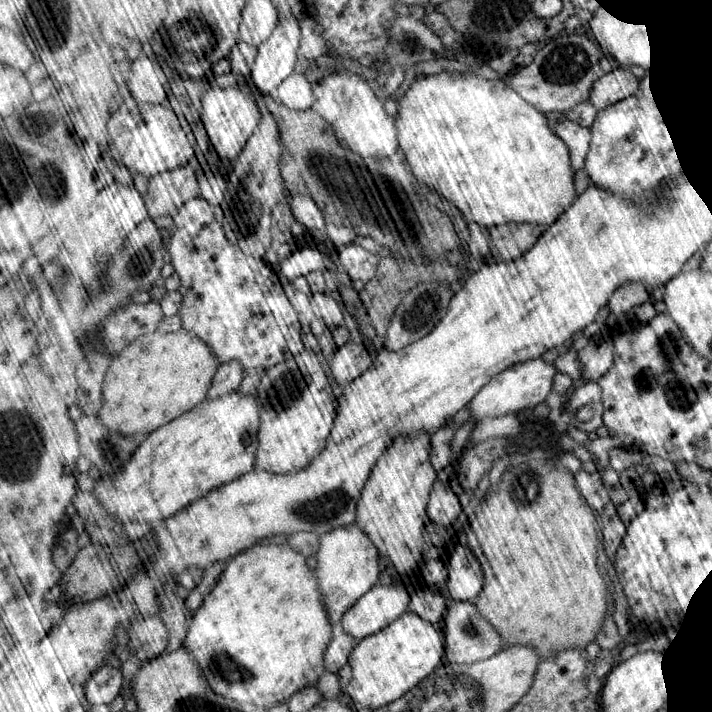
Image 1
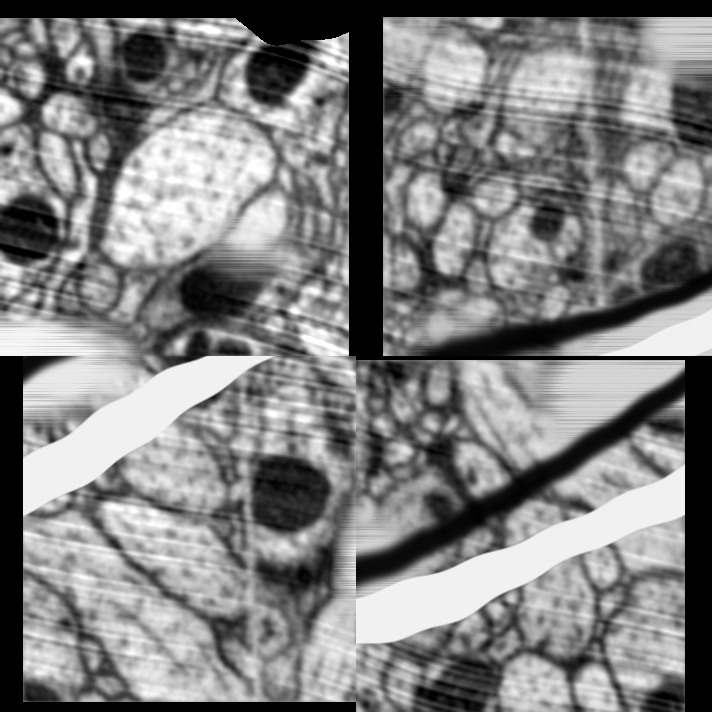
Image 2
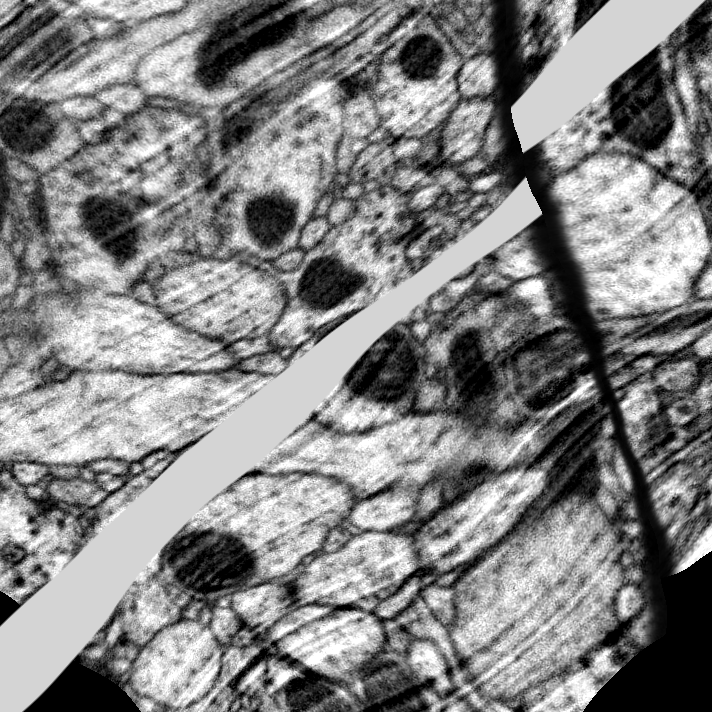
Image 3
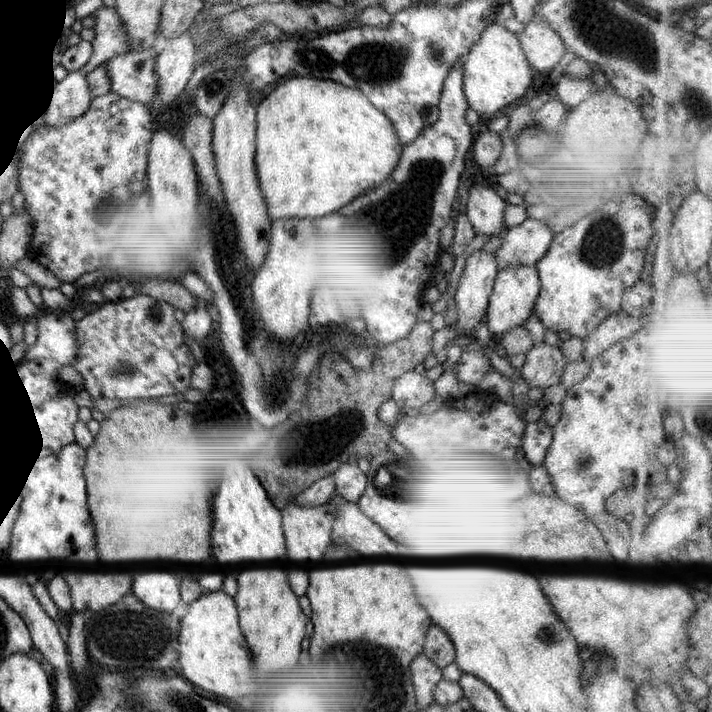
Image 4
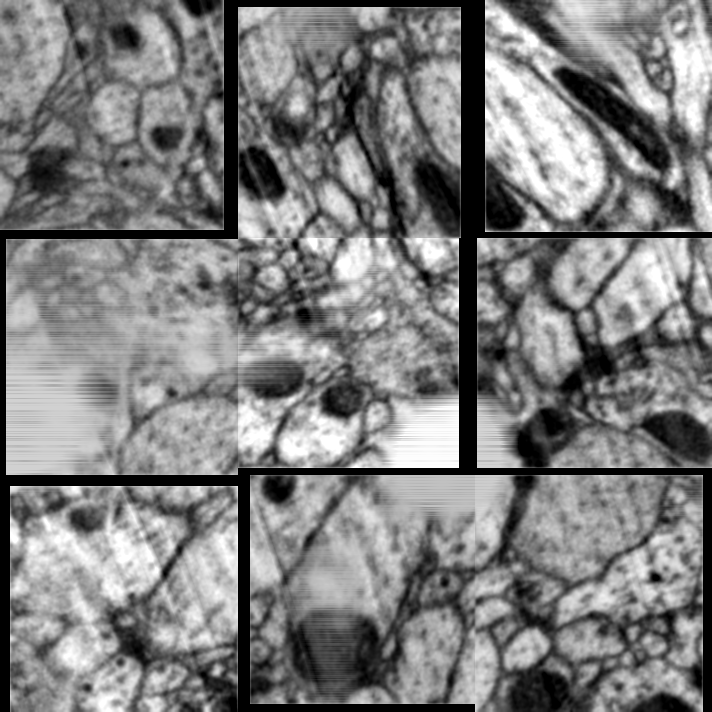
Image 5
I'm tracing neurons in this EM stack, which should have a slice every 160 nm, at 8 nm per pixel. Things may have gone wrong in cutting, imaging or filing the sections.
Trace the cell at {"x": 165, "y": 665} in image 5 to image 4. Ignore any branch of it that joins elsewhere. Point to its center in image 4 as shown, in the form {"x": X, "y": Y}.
{"x": 484, "y": 701}

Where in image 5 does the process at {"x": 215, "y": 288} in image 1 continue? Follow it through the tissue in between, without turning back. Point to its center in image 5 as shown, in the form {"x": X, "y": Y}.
{"x": 287, "y": 363}

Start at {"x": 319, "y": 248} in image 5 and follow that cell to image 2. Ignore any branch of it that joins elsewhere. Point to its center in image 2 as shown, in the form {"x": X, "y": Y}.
{"x": 450, "y": 244}

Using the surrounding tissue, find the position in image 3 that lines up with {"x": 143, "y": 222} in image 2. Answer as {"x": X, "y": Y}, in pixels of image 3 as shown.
{"x": 666, "y": 311}

